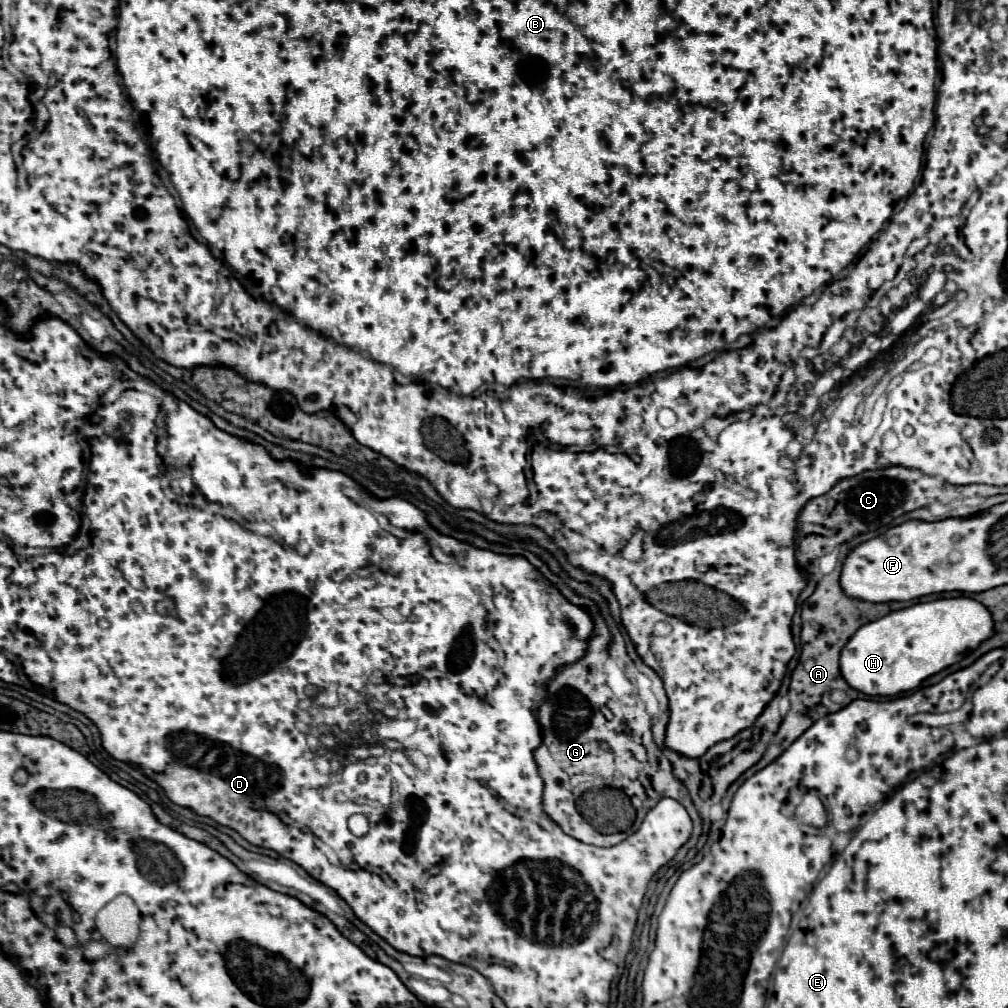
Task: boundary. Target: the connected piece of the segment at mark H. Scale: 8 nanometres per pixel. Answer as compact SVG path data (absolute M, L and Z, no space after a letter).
M967 596L941 598L933 602L913 604L909 608L895 610L875 622L861 626L841 650L841 674L847 684L867 696L895 696L899 692L915 690L925 678L959 662L967 652L975 650L981 642L993 636L993 616L977 600Z

